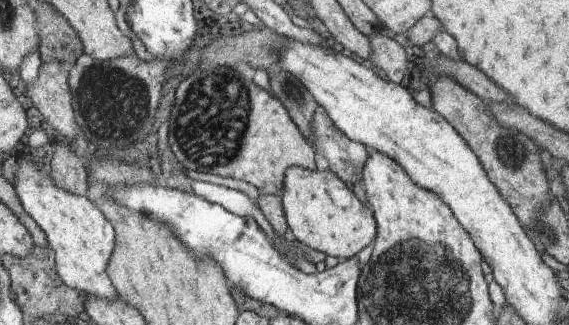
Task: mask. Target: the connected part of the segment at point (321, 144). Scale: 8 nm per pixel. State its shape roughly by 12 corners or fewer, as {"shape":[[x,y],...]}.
{"shape":[[314,116],[314,149],[342,181],[363,179],[370,149],[334,123]]}

